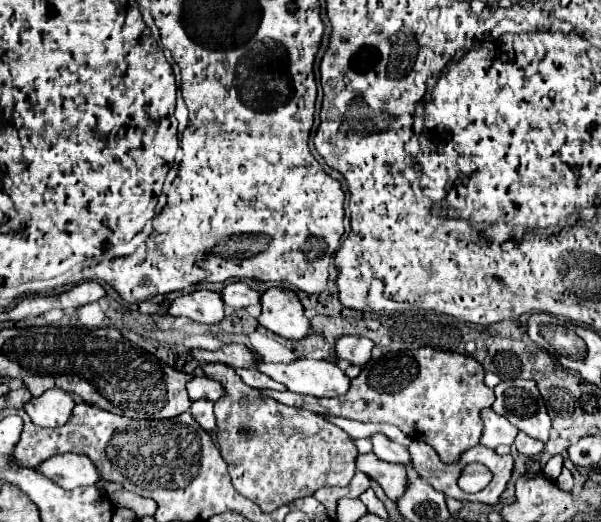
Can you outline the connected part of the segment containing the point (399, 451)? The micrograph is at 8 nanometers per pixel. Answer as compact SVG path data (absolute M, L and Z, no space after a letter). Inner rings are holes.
M374 433L368 437L374 445L374 453L382 459L382 461L392 461L392 463L404 463L408 465L408 449L390 441L386 435L382 433Z

